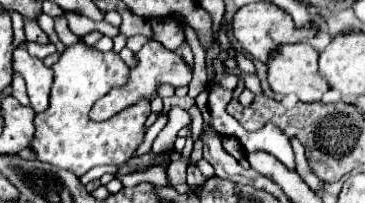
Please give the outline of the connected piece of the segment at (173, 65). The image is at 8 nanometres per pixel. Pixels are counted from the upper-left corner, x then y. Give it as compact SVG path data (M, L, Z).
M150 40L148 44L144 44L136 54L136 66L130 68L130 74L128 74L128 82L124 86L118 86L118 88L112 88L104 98L100 98L92 110L90 110L90 120L94 122L102 122L102 120L108 120L112 118L114 114L118 114L122 108L128 108L132 104L136 104L136 100L148 100L152 102L156 96L158 96L158 88L160 84L170 84L170 86L188 86L190 80L192 80L192 70L186 66L186 62L176 56L174 52L166 50L162 44Z

